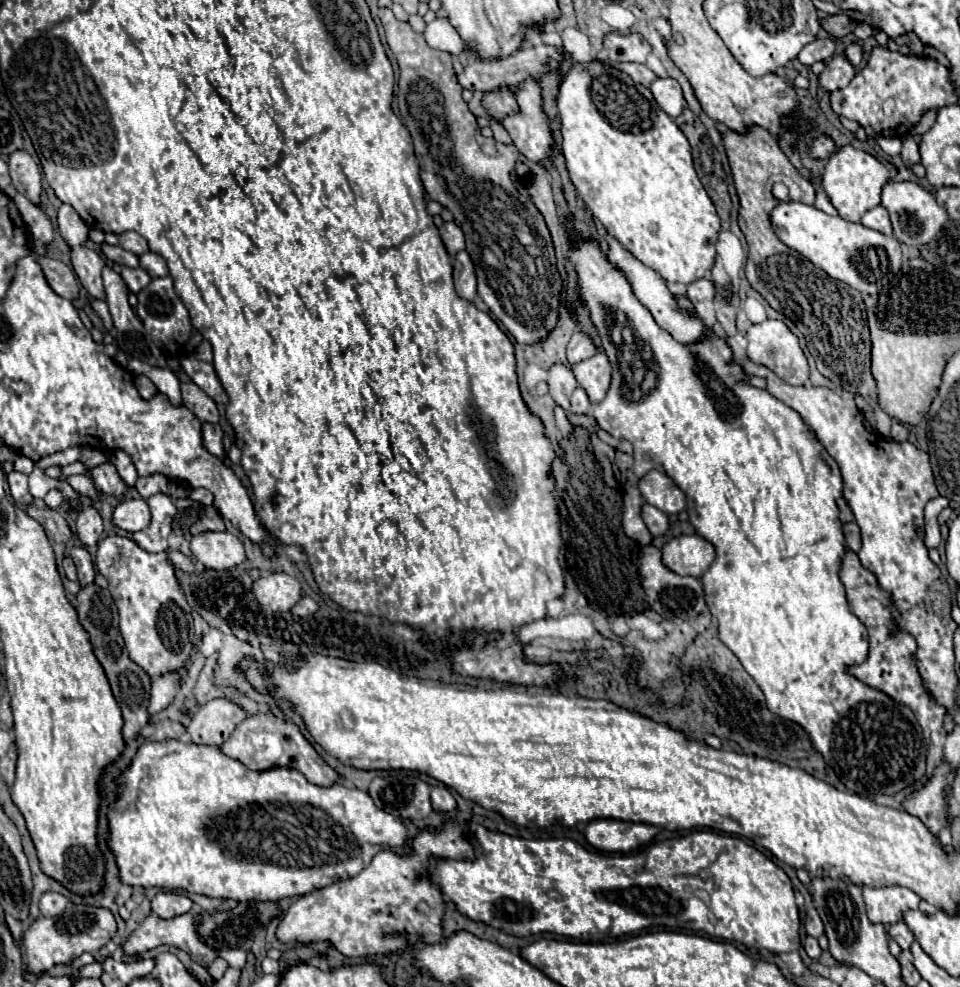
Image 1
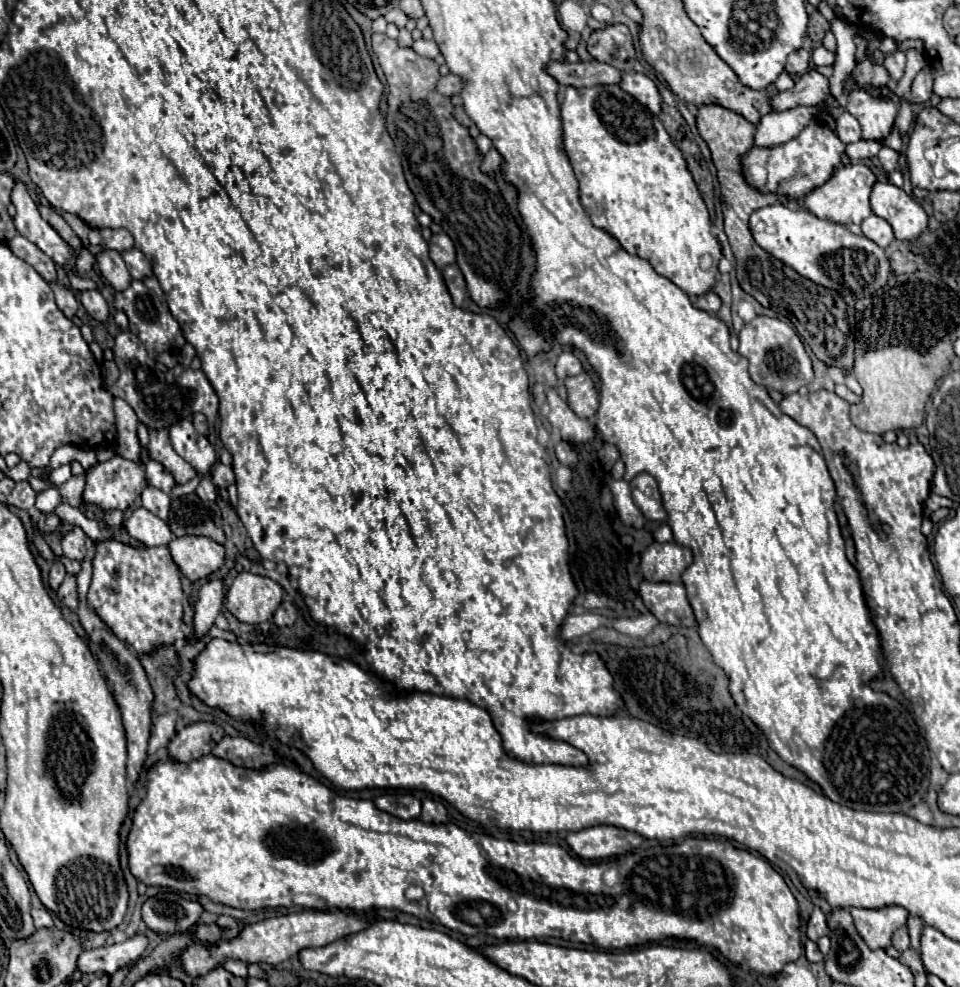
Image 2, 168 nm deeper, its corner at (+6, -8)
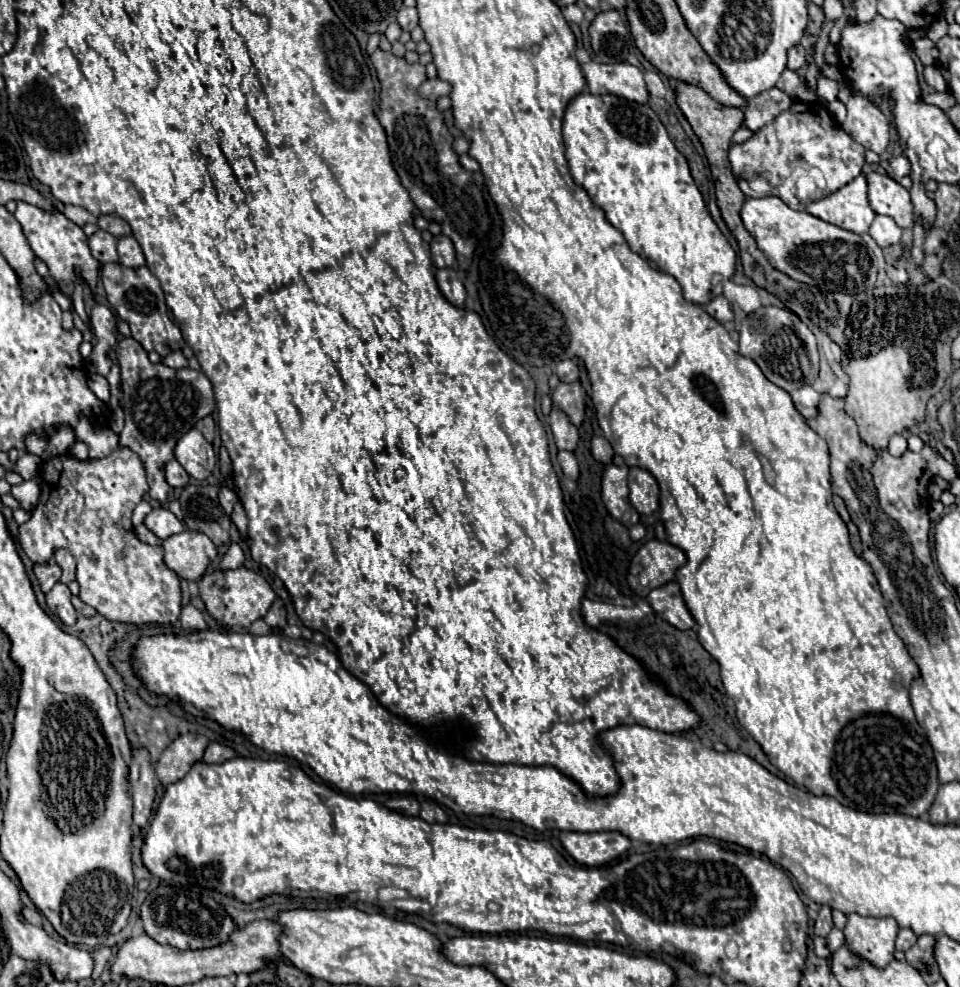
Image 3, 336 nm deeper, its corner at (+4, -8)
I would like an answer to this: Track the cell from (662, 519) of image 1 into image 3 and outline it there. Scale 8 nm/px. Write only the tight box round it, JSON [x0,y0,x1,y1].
[602,465,628,519]

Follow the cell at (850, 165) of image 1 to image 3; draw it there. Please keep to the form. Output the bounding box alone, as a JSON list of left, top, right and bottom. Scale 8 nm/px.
[806,175,874,233]

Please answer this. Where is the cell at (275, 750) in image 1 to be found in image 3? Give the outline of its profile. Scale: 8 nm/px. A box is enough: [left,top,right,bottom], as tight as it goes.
[202,743,234,763]

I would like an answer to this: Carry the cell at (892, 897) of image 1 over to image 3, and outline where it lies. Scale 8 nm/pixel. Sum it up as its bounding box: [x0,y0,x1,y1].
[844,913,898,969]

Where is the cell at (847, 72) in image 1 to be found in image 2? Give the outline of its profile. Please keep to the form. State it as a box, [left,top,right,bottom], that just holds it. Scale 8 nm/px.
[770,69,830,111]

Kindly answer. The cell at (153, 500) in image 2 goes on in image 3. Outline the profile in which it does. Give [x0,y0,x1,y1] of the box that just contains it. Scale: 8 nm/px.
[116,337,216,505]

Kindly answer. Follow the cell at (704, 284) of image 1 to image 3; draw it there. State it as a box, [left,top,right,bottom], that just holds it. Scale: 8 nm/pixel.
[704,297,734,323]

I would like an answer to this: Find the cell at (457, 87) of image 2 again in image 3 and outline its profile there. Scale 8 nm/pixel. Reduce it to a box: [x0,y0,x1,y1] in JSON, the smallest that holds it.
[418,79,450,101]

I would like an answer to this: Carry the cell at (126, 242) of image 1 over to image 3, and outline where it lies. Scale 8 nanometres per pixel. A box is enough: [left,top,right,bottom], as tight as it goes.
[98,215,132,237]

